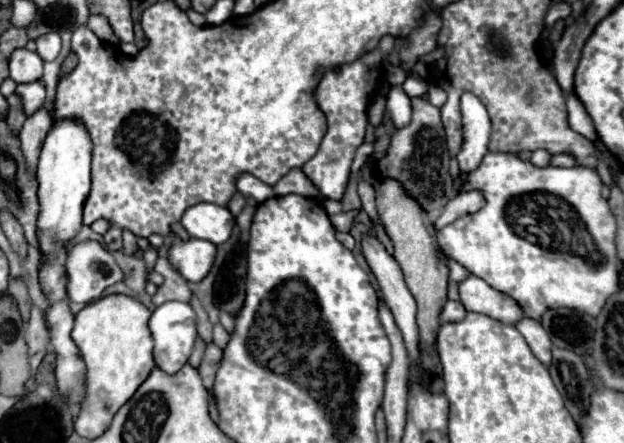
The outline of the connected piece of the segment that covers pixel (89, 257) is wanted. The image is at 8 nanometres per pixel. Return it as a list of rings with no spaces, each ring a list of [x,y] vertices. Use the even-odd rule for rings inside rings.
[[[96,241],[76,243],[66,257],[68,297],[74,303],[96,301],[102,291],[122,281],[122,271],[112,253]]]

